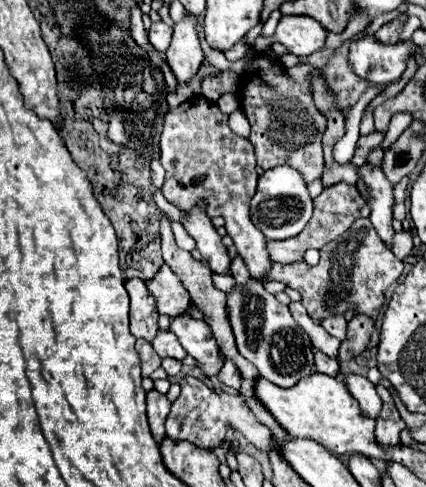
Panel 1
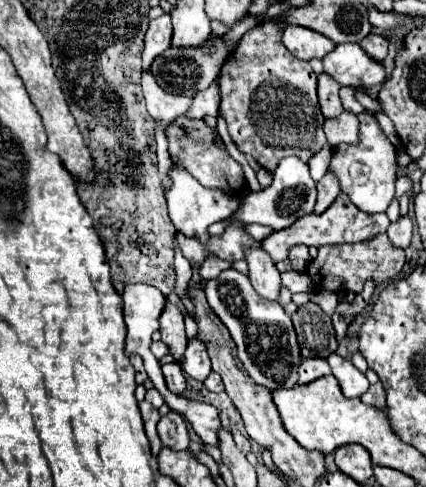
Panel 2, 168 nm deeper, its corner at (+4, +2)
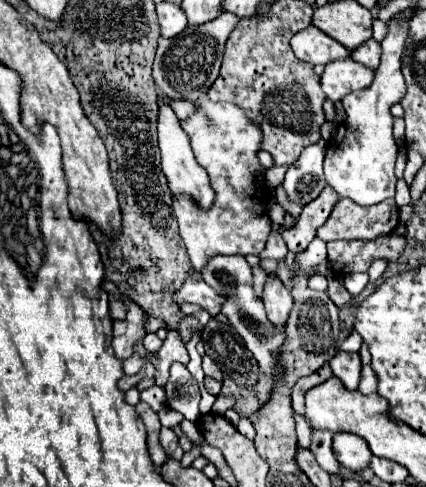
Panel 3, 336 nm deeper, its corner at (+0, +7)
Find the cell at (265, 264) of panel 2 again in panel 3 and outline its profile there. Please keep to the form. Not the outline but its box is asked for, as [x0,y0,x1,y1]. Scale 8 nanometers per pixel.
[262,272,292,324]

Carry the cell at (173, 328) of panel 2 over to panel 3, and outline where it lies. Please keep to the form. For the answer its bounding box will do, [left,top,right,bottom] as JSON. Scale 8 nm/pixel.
[154,330,188,386]

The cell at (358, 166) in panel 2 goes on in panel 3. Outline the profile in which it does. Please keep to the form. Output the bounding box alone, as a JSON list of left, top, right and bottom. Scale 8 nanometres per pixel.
[326,20,406,206]

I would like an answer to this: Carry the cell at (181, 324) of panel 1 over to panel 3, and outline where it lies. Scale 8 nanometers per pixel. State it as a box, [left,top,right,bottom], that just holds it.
[202,354,222,380]

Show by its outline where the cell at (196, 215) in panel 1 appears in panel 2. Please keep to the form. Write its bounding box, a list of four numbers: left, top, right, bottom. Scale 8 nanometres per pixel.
[166,161,238,243]

